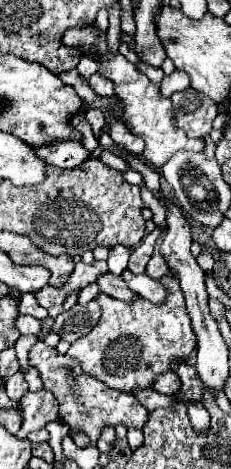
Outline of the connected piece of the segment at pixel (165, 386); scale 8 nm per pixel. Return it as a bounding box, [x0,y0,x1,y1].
[154,374,180,396]

